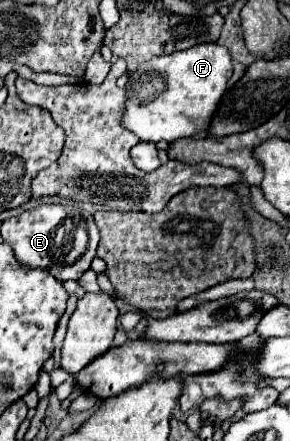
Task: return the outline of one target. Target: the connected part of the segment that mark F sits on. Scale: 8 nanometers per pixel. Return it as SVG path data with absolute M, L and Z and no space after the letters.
M203 43L187 51L153 57L145 61L139 71L129 75L121 125L149 143L171 143L203 133L209 129L211 117L215 115L232 73L231 55L217 43Z

